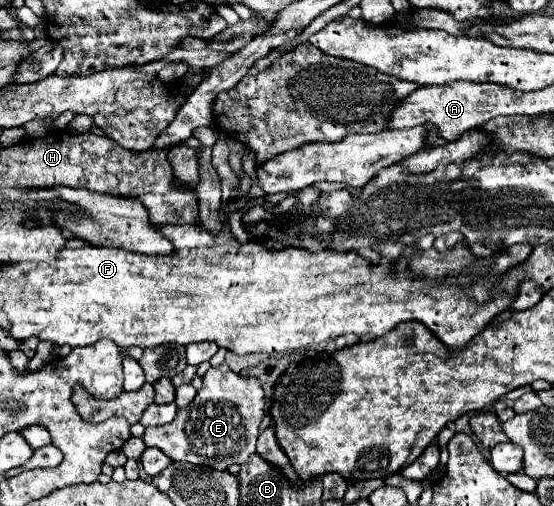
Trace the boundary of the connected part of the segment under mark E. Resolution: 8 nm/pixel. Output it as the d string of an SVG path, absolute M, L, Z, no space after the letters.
M226 363L210 367L202 381L204 385L198 389L194 401L184 409L178 409L172 423L148 427L142 439L148 447L158 447L172 461L186 461L226 471L234 463L242 465L256 451L260 423L268 409L264 389L258 377L238 375Z

